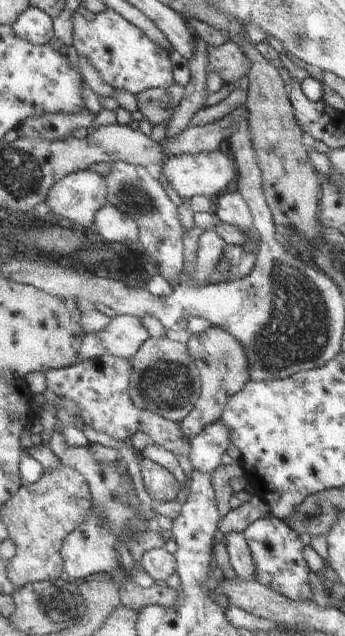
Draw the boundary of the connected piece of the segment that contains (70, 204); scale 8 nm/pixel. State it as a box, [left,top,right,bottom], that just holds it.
[43,169,109,229]

